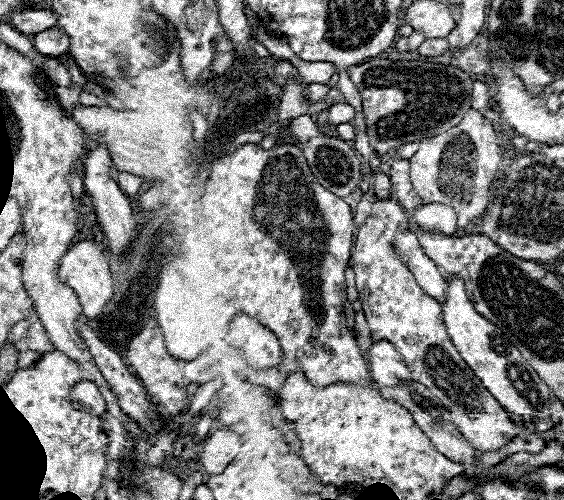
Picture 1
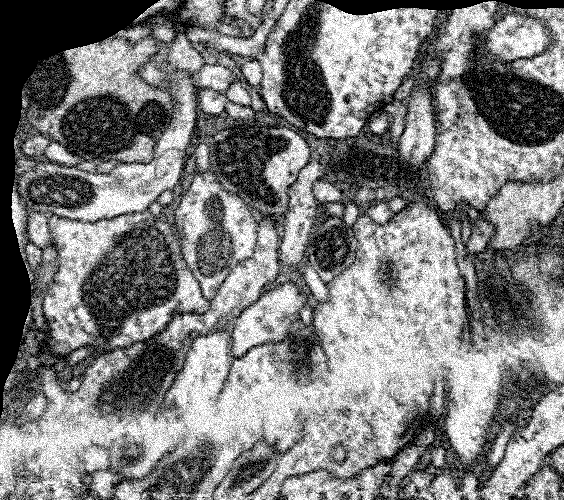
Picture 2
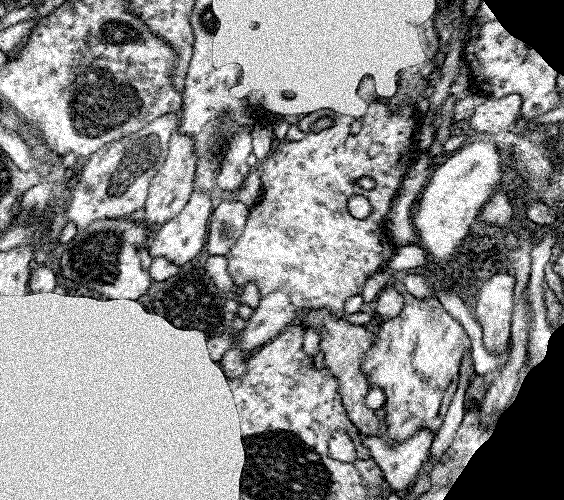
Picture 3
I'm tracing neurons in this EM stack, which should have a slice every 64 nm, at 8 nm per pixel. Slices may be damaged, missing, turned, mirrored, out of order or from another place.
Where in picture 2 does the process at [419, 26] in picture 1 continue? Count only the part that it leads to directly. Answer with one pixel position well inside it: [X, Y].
[55, 188]

